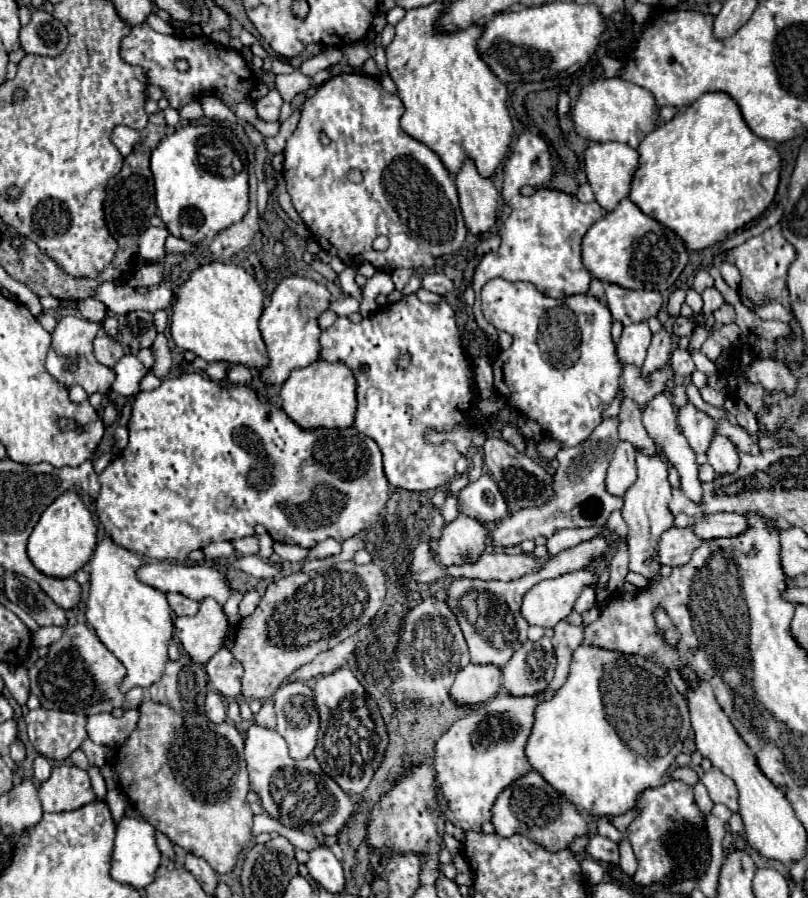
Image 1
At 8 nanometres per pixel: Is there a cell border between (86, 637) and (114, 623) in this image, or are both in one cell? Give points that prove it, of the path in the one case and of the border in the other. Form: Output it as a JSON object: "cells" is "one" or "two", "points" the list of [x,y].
{"cells":"two","points":[[88,624],[96,631],[102,644],[125,666],[126,675],[122,682],[120,682],[120,692],[126,695],[130,690],[137,687],[145,689]]}

